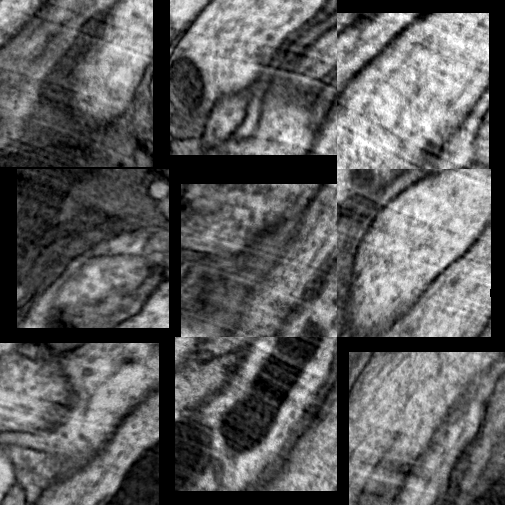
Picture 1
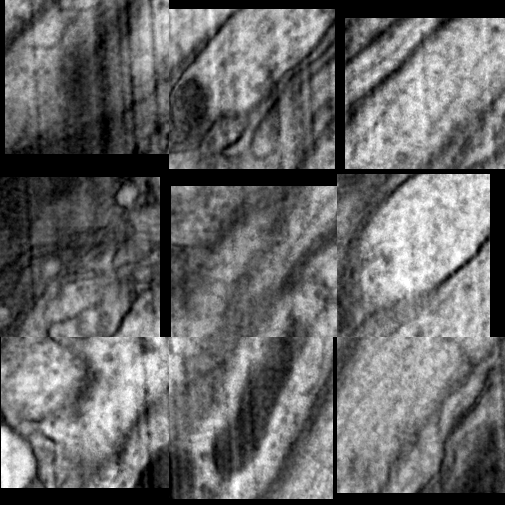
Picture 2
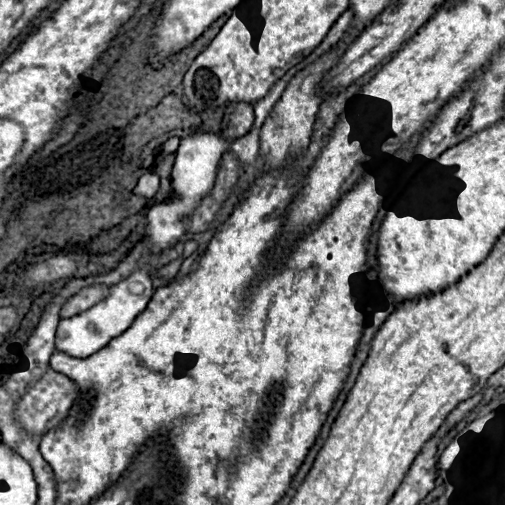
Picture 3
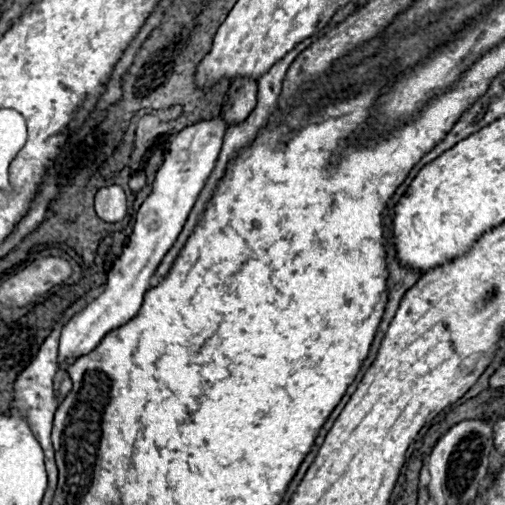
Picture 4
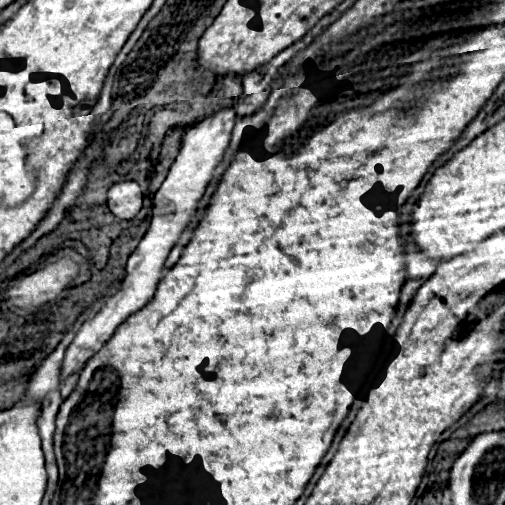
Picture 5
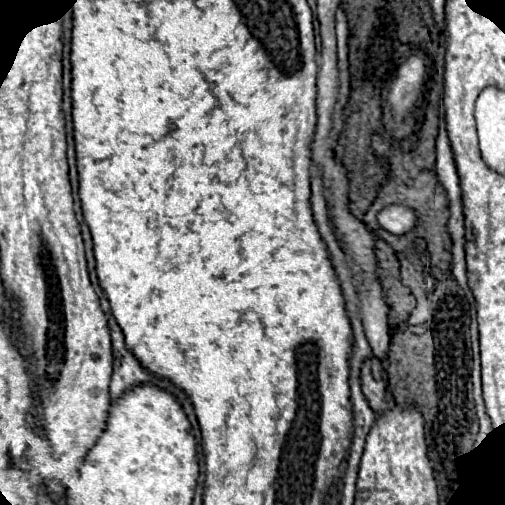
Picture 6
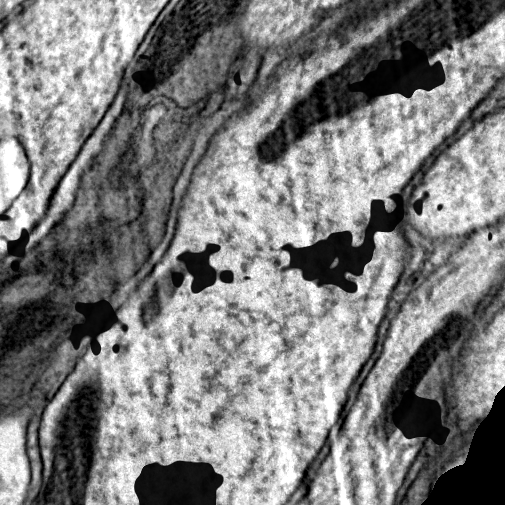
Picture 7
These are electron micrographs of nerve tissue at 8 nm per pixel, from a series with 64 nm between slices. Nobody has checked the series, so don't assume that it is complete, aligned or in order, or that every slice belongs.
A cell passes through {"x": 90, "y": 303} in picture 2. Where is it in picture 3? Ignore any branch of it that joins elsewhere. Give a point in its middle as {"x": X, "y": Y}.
{"x": 85, "y": 298}

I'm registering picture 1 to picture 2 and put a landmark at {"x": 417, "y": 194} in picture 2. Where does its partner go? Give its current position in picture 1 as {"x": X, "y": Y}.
{"x": 418, "y": 200}

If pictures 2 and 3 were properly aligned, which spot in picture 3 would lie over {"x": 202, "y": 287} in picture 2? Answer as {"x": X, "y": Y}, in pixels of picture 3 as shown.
{"x": 208, "y": 277}

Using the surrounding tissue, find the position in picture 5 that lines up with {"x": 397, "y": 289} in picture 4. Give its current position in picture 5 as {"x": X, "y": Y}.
{"x": 405, "y": 286}

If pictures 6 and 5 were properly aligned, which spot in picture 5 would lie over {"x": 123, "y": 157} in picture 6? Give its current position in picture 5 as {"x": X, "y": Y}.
{"x": 292, "y": 420}

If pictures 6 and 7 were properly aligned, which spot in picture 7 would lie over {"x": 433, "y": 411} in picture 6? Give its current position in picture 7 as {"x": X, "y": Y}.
{"x": 211, "y": 29}

